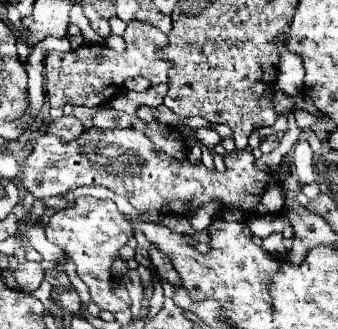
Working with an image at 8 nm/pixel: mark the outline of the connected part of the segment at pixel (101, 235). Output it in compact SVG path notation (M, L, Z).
M94 196L78 198L70 208L56 212L46 226L46 238L52 244L58 244L64 250L64 254L74 260L78 276L90 290L90 298L96 302L100 310L108 312L120 312L130 308L122 298L116 296L112 286L112 264L116 260L116 252L128 242L130 236L132 226L122 218L116 204L112 200L98 200Z

